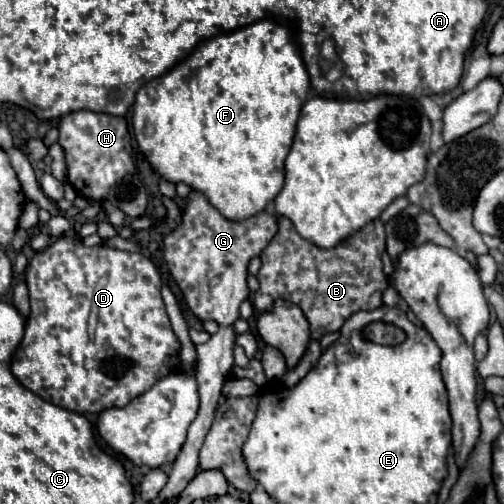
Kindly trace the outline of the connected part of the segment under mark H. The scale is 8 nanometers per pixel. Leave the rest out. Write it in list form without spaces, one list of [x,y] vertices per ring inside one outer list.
[[[74,111],[60,119],[58,129],[58,143],[64,149],[68,163],[68,183],[76,189],[78,195],[102,199],[116,181],[134,173],[134,161],[130,157],[132,143],[124,117],[94,111]]]

